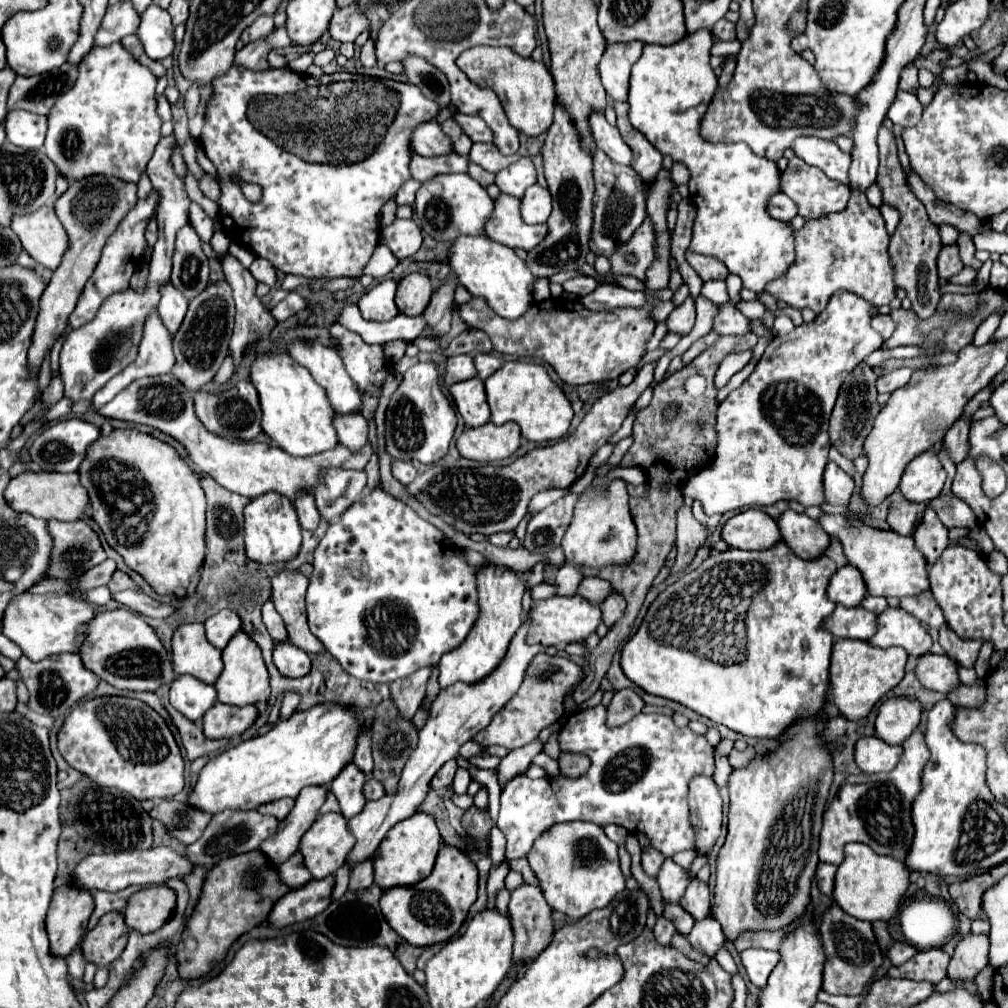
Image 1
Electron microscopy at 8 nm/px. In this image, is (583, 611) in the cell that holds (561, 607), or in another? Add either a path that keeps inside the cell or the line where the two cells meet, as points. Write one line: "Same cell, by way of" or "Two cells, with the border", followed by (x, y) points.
Same cell, by way of (571, 614)

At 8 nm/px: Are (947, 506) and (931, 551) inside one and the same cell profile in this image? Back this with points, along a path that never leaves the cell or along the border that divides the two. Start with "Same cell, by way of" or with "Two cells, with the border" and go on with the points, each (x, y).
Two cells, with the border (929, 506), (935, 509), (935, 512), (937, 513), (937, 516), (941, 519), (941, 522), (943, 522), (943, 524), (949, 529)

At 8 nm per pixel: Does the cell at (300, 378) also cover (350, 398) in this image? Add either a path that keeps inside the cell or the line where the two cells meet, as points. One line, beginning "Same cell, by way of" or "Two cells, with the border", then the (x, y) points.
Two cells, with the border (290, 354), (297, 364), (309, 370), (317, 384), (325, 388), (330, 403), (335, 407), (338, 415)

